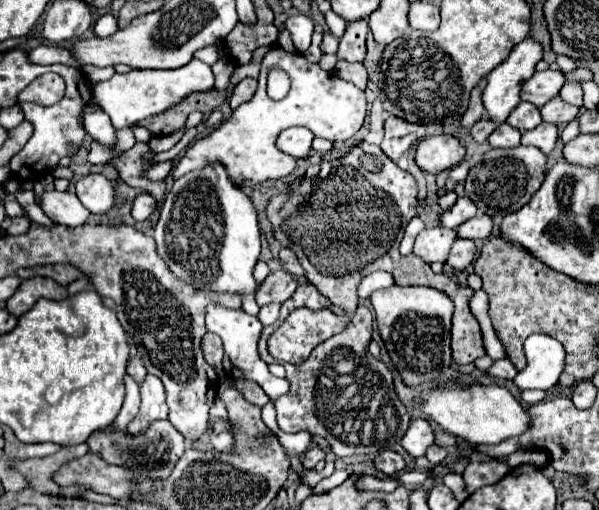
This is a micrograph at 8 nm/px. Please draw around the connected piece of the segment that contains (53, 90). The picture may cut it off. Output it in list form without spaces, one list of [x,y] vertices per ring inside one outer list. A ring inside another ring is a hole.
[[[46,73],[38,79],[34,79],[20,95],[18,101],[32,101],[42,105],[54,105],[64,97],[64,79],[56,73]]]

